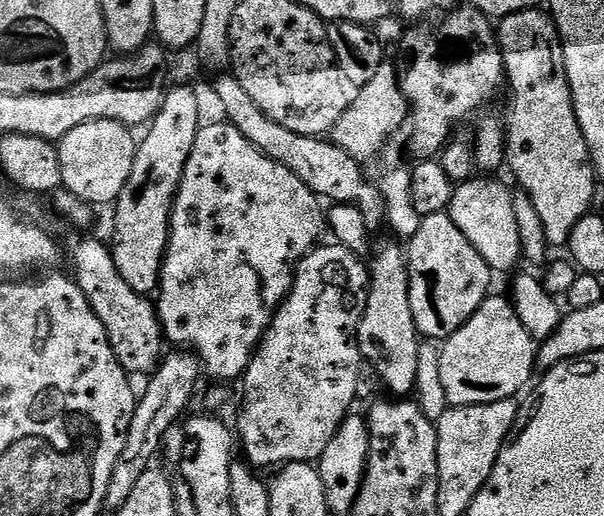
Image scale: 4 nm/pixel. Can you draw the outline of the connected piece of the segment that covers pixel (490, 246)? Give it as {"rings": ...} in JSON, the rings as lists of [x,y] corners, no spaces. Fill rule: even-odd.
{"rings":[[[475,177],[457,186],[448,208],[455,225],[482,255],[488,268],[496,273],[510,270],[523,256],[512,194],[511,188],[498,181]]]}

